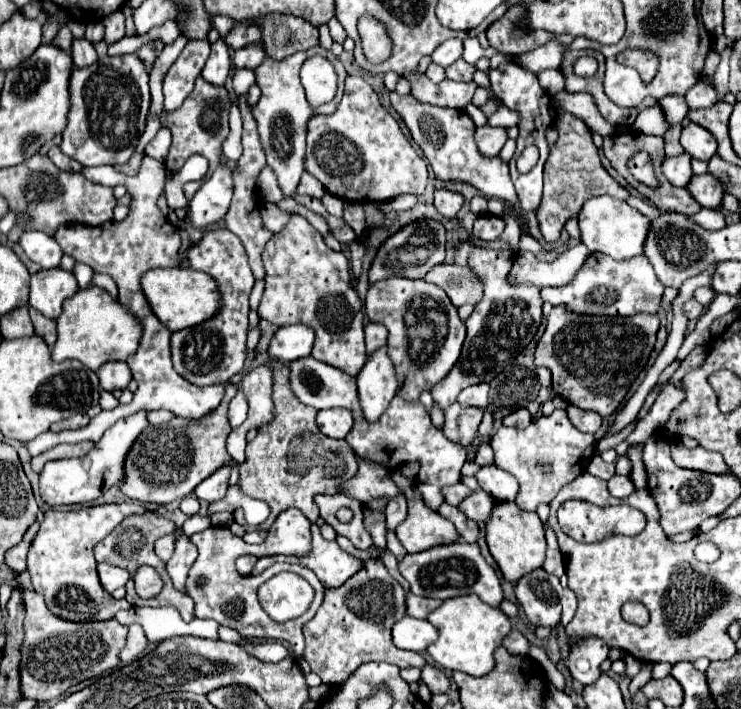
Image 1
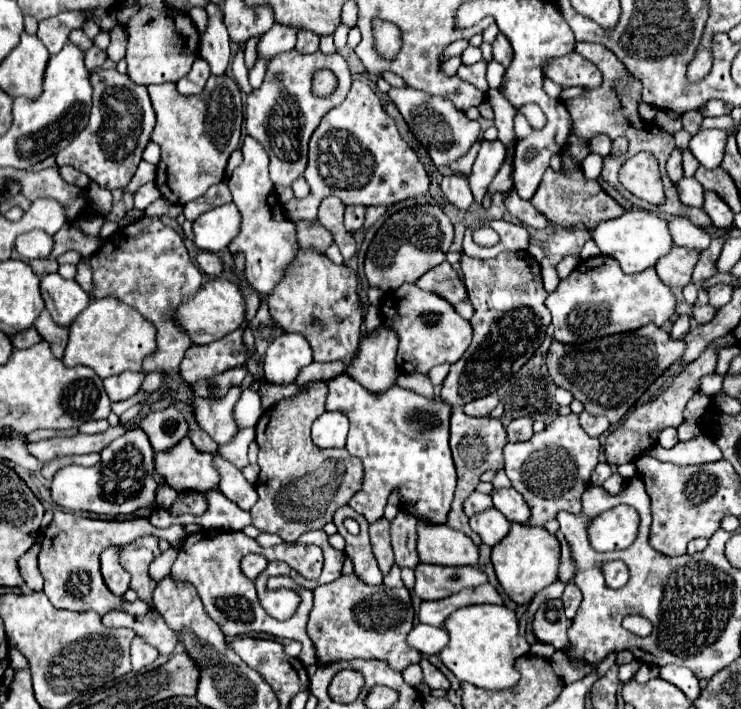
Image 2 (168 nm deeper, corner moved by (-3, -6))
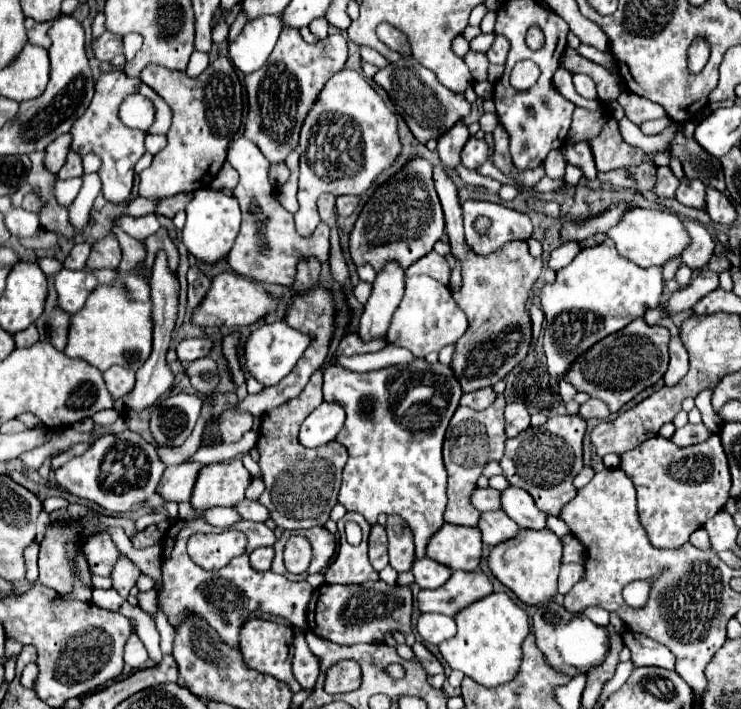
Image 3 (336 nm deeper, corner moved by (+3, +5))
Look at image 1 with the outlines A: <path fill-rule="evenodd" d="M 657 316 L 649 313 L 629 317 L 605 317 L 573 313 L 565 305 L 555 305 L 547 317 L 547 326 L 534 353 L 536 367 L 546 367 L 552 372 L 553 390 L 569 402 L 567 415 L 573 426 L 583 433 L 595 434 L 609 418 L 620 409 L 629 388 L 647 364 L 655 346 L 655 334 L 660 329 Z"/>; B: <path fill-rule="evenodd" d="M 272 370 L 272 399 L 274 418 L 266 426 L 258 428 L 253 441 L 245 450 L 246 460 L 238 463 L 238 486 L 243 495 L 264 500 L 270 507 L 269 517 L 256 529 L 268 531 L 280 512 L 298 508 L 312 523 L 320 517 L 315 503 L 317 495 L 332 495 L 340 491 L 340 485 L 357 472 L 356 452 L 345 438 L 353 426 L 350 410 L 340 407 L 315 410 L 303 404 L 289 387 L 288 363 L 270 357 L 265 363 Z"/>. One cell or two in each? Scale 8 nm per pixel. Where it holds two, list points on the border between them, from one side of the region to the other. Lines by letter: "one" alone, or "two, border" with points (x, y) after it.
A: two, border (569, 404), (595, 411), (604, 422)
B: two, border (318, 411), (315, 417), (318, 428), (330, 437), (344, 439)

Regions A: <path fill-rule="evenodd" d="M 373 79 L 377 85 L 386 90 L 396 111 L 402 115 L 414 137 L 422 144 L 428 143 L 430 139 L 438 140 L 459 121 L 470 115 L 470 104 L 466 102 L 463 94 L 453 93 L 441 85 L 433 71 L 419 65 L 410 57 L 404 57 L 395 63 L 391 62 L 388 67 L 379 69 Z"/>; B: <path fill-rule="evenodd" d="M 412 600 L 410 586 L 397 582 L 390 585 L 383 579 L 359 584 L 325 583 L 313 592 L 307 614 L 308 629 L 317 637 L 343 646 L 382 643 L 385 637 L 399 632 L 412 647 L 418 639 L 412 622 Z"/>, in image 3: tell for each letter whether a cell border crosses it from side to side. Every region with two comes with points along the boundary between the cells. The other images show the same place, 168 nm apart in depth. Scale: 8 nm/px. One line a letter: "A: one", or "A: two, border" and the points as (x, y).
A: one
B: one

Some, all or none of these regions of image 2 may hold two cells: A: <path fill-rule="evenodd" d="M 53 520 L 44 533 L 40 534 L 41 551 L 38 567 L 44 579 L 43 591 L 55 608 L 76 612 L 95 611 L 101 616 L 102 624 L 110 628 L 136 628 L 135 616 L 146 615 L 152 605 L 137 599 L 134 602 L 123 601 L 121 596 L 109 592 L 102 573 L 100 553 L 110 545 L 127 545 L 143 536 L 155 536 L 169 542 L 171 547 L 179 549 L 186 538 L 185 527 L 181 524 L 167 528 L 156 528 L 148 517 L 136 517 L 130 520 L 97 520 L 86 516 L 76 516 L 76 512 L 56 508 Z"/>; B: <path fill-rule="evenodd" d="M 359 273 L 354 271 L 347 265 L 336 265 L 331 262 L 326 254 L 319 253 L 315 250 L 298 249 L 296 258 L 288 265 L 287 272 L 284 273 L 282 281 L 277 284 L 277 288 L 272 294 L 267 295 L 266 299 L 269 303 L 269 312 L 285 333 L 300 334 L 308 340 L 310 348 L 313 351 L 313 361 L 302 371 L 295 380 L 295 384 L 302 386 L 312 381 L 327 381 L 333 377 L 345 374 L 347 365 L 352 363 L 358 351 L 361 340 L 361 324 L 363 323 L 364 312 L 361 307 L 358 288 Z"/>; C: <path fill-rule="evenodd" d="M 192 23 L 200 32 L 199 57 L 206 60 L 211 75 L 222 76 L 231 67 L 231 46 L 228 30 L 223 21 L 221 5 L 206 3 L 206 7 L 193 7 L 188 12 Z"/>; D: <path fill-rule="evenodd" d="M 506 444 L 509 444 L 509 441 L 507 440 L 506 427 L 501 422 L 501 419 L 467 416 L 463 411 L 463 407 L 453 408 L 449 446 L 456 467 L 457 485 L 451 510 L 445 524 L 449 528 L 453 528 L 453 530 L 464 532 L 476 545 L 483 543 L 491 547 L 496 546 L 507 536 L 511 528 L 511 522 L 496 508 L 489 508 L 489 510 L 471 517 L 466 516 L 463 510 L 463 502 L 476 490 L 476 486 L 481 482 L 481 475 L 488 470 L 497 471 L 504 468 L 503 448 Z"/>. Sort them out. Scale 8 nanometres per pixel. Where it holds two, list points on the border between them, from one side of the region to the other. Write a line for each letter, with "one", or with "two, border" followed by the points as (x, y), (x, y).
A: two, border (134, 616), (127, 610), (114, 608), (101, 617)
B: two, border (313, 361), (328, 362), (340, 360), (346, 365)
C: two, border (205, 8), (207, 22), (202, 34)
D: two, border (469, 517), (468, 523), (481, 542)

